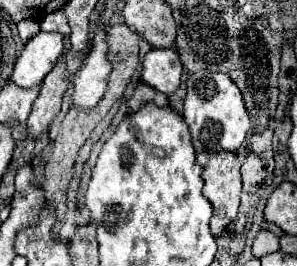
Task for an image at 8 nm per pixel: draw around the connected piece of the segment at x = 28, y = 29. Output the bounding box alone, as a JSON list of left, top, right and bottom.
[16,19,40,43]

